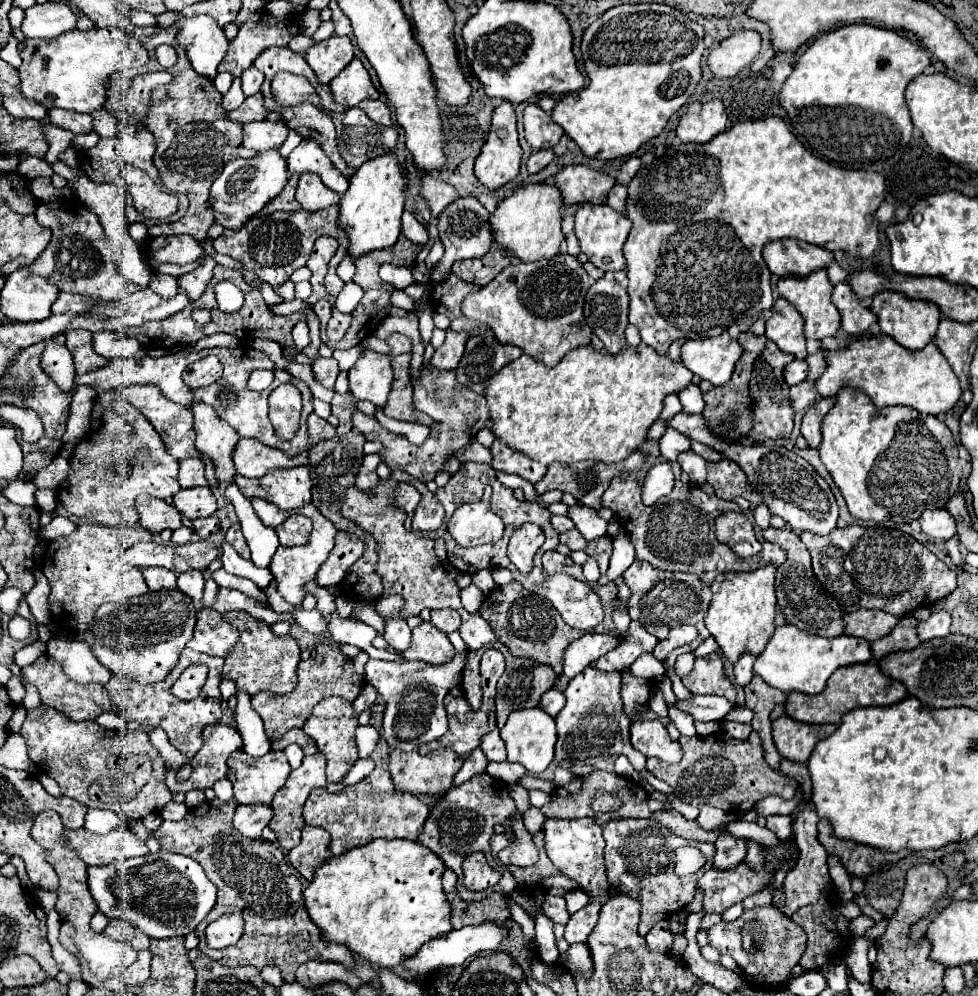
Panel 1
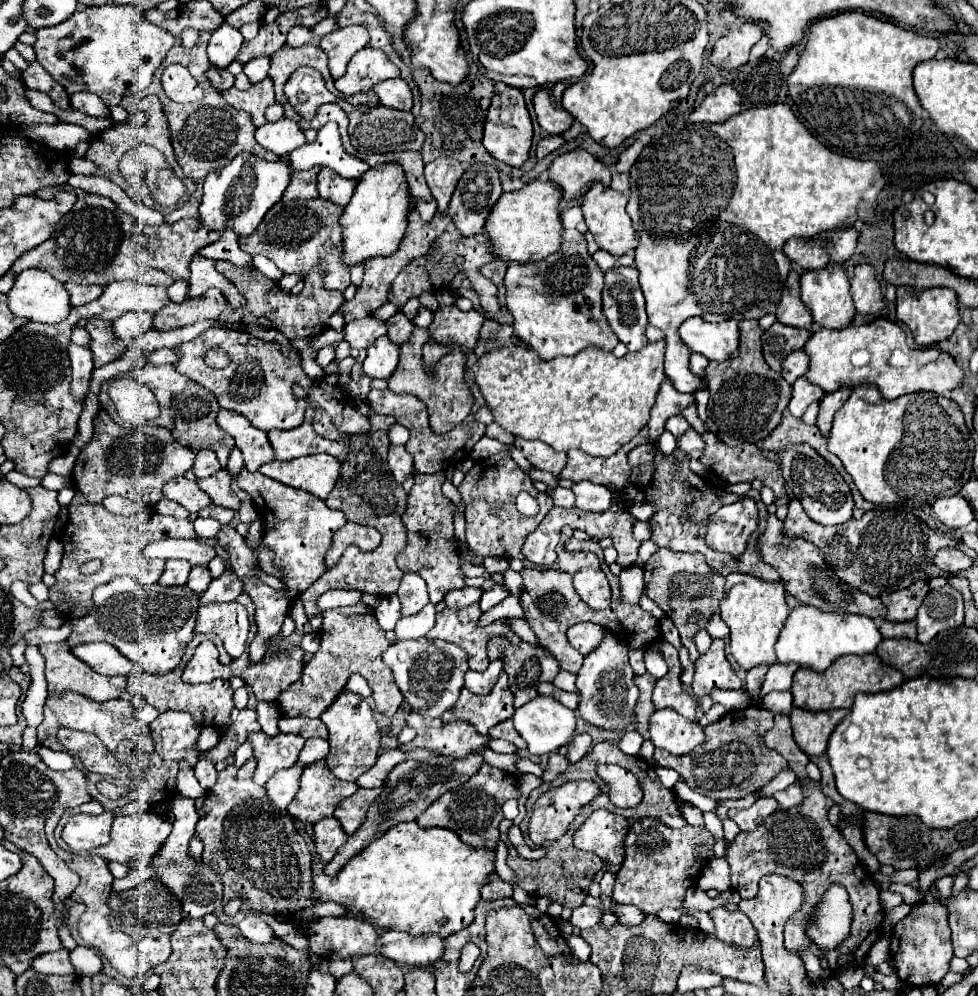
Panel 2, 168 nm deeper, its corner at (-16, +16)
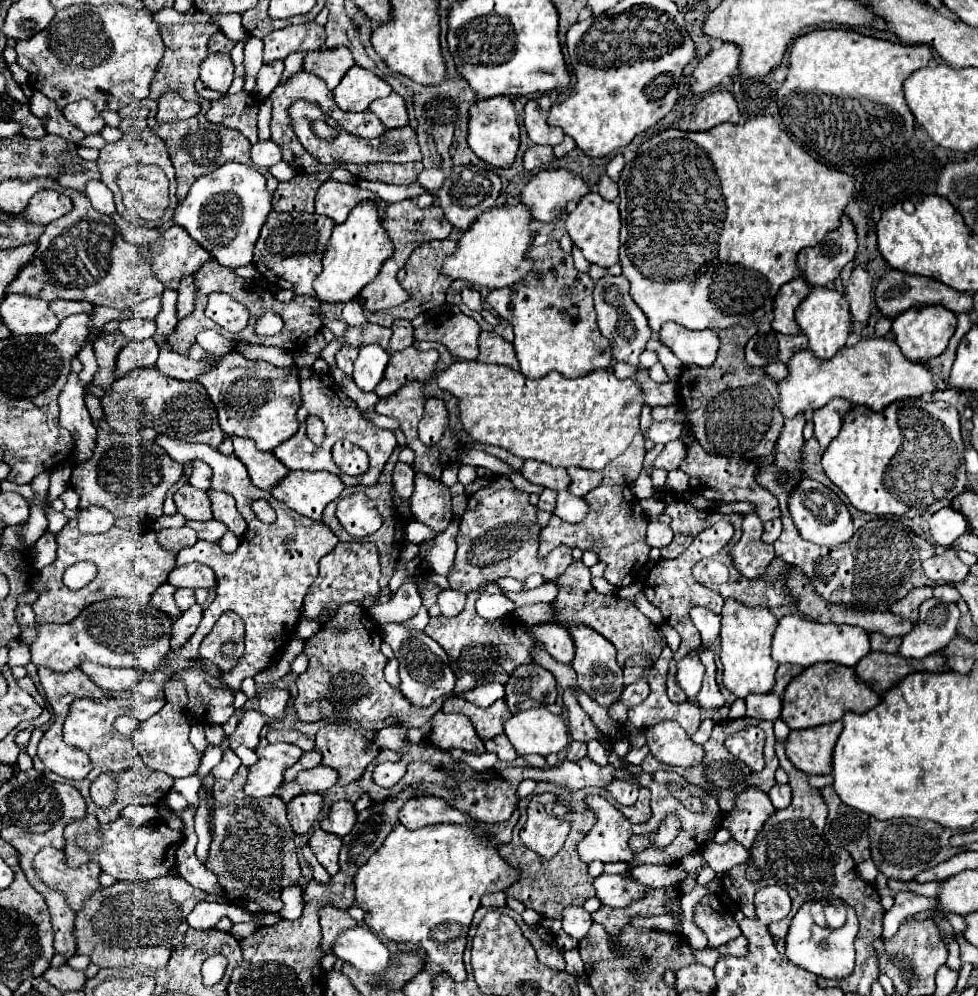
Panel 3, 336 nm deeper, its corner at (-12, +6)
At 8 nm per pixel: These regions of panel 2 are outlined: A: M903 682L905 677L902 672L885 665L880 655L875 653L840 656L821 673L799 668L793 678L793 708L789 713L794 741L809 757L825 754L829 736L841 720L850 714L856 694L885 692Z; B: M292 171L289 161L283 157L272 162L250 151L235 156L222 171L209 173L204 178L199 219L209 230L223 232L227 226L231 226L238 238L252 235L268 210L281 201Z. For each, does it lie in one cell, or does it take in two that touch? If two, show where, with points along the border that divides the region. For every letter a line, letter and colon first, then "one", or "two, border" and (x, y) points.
A: two, border (793, 706), (797, 705), (815, 711), (834, 708), (850, 709)
B: one

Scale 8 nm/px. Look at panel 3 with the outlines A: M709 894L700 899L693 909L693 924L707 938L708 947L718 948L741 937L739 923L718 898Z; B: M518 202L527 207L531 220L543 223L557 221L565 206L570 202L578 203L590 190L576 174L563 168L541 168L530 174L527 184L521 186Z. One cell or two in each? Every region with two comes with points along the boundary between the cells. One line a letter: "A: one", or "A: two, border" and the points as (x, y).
A: one
B: one

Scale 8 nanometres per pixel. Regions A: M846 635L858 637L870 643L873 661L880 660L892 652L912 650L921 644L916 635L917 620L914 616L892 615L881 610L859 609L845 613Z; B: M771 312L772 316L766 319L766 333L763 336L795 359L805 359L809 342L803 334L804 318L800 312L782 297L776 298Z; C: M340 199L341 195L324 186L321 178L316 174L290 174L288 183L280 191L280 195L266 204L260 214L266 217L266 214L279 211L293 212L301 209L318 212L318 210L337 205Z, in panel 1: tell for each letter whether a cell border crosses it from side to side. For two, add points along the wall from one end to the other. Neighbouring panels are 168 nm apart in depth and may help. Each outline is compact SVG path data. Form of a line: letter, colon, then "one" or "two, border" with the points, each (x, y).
A: two, border (901, 617), (886, 635), (870, 643)
B: one
C: two, border (299, 175), (294, 196), (301, 208)

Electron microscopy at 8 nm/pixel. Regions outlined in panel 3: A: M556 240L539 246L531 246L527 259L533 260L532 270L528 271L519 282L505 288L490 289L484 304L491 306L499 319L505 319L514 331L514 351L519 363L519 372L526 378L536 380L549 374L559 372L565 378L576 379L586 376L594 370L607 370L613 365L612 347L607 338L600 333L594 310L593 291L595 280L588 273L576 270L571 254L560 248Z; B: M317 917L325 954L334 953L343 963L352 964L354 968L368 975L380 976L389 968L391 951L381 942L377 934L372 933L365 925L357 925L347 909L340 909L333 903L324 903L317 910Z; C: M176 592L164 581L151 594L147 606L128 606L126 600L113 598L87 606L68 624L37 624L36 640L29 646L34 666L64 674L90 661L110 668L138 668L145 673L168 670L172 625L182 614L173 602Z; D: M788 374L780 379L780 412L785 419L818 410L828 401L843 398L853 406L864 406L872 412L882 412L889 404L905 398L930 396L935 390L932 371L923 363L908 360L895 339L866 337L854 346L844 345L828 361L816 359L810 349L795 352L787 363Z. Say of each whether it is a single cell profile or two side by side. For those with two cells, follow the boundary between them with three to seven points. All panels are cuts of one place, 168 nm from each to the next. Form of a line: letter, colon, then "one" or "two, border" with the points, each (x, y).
A: one
B: two, border (356, 925), (342, 930), (335, 937), (331, 944), (332, 952)
C: two, border (148, 603), (161, 612), (174, 619)
D: one

